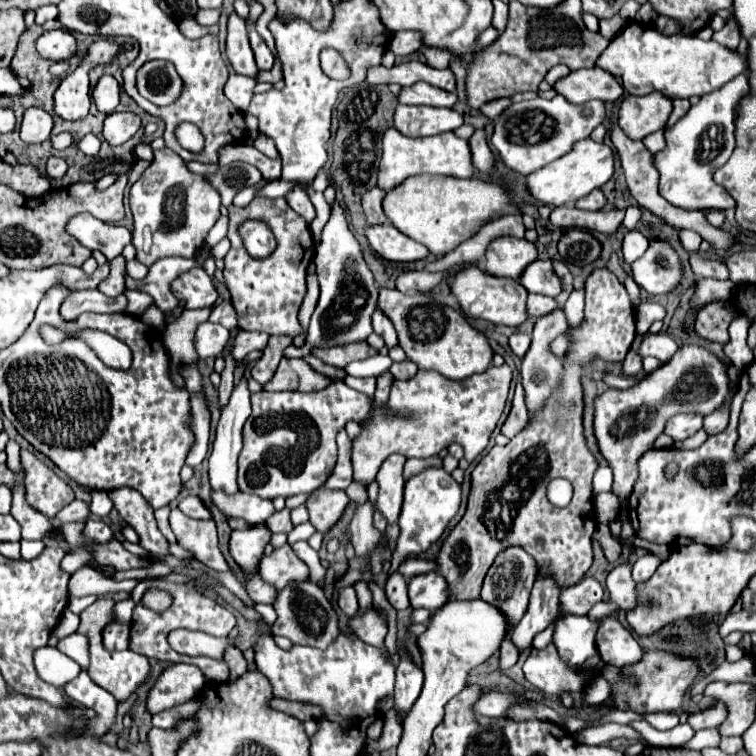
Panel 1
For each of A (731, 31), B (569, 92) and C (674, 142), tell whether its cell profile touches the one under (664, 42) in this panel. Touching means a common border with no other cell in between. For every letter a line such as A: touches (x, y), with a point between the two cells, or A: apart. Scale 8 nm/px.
A: touches (723, 44)
B: touches (613, 75)
C: touches (724, 84)

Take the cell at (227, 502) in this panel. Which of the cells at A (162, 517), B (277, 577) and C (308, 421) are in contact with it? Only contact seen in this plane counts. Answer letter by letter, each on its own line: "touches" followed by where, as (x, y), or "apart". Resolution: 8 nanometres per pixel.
A: apart
B: apart
C: touches (256, 495)

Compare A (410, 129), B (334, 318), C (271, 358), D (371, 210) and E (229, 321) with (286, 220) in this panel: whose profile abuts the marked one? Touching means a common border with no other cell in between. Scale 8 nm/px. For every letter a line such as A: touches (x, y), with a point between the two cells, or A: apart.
A: apart
B: touches (314, 253)
C: touches (281, 335)
D: apart
E: touches (236, 312)

